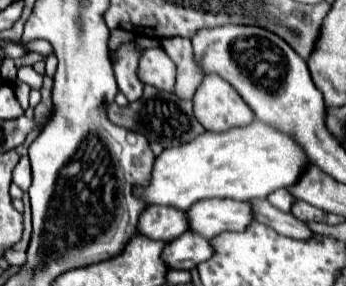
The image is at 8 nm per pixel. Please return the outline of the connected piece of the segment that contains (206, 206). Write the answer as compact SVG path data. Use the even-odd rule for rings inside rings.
M205 199L193 205L189 211L191 231L203 237L215 237L221 231L245 231L253 223L251 203L241 203L233 199ZM217 227L217 229L203 229ZM219 227L239 227L239 229L219 229Z

